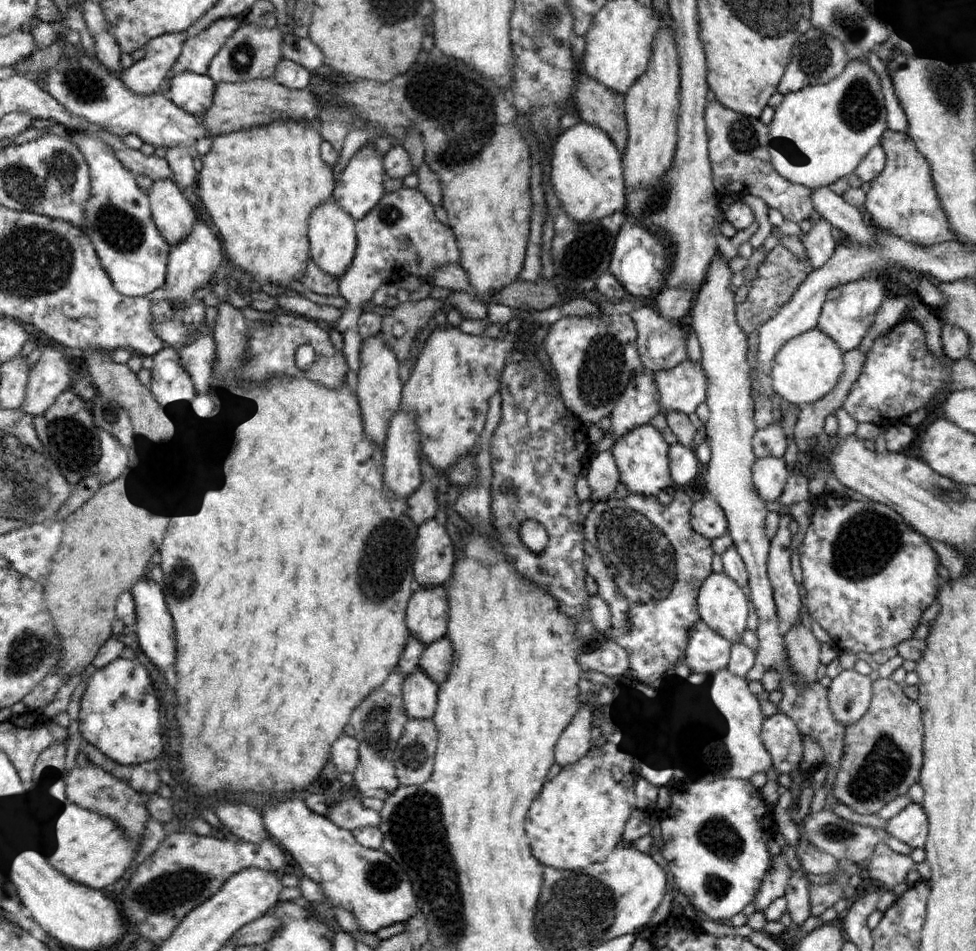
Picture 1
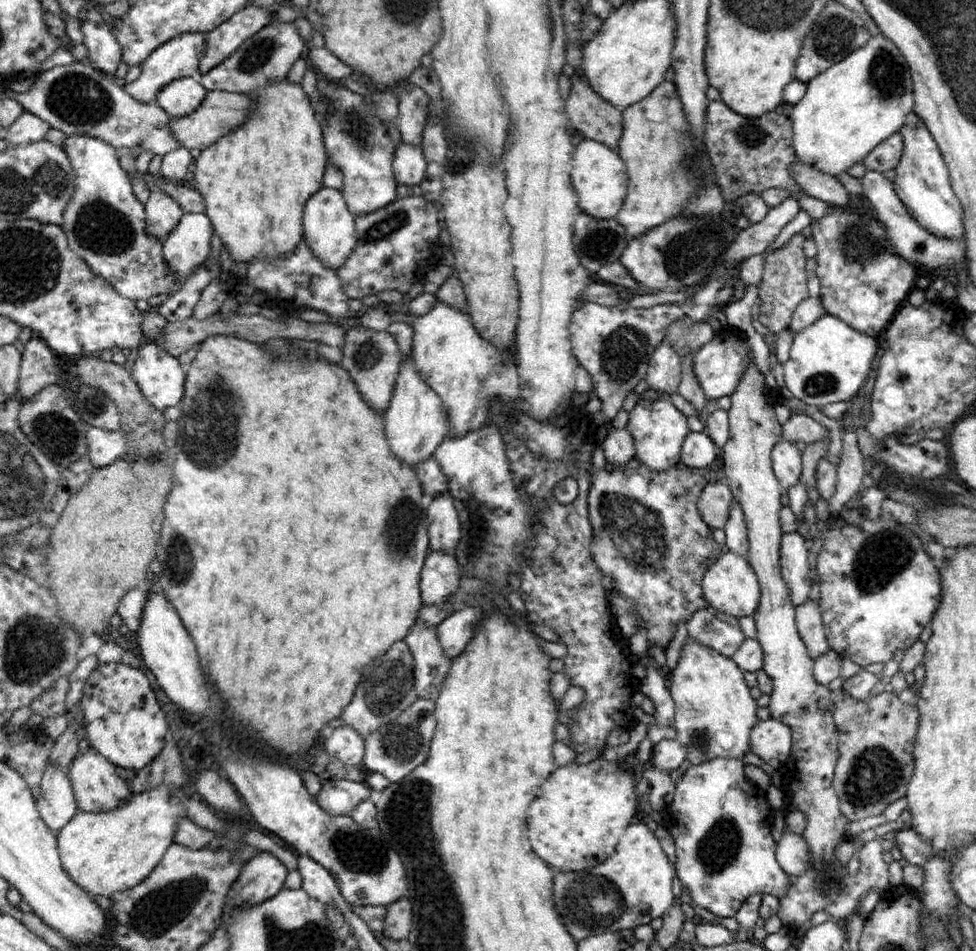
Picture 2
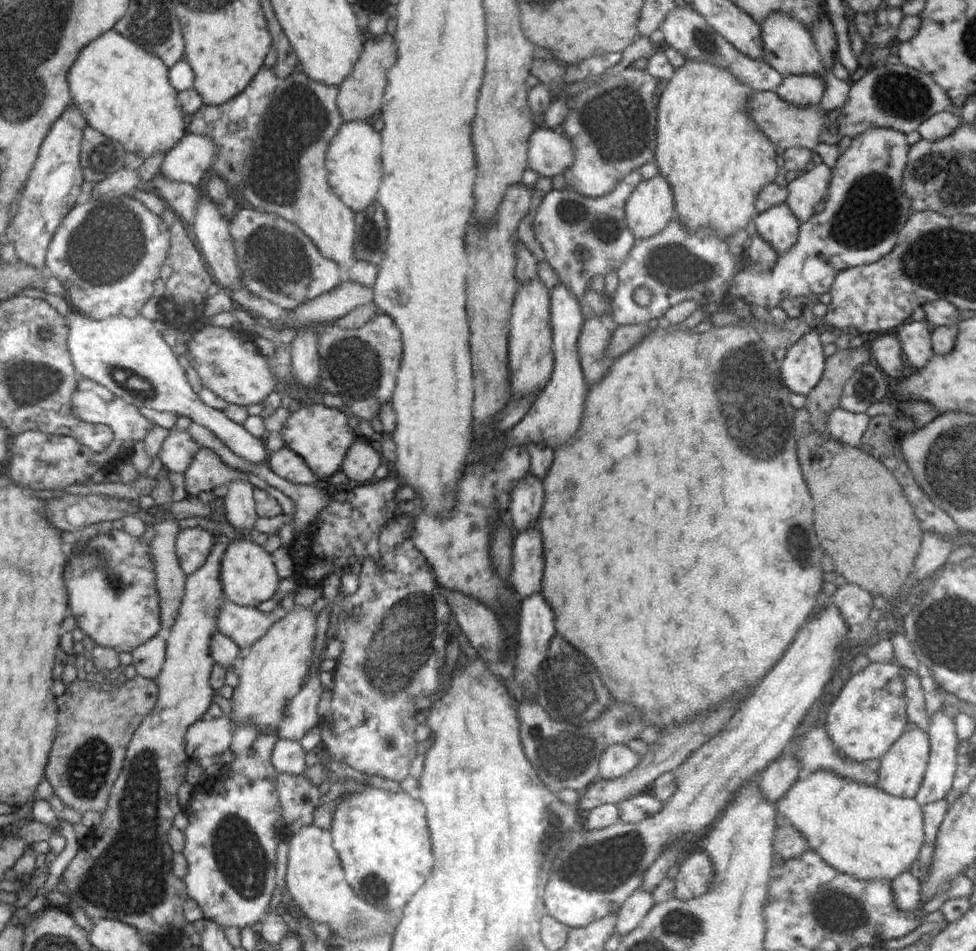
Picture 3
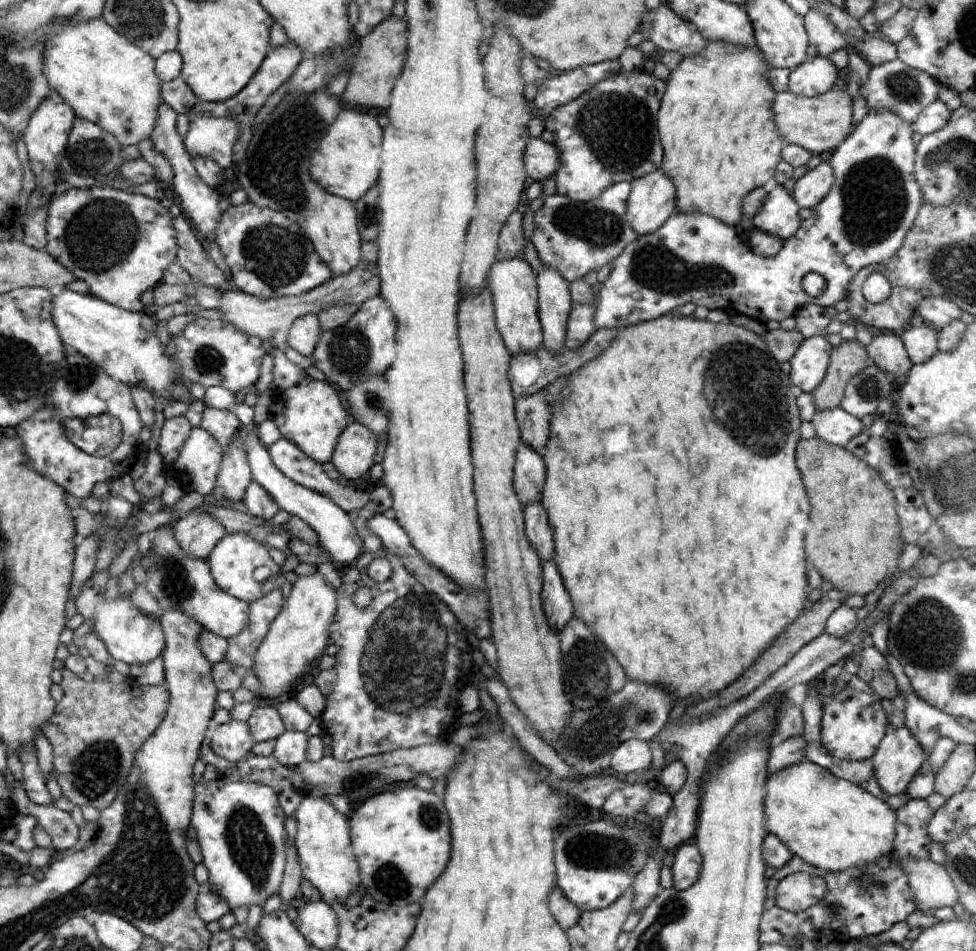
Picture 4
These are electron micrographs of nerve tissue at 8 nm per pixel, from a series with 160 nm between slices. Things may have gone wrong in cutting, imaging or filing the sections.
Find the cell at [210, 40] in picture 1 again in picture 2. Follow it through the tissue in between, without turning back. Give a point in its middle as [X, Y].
[220, 43]

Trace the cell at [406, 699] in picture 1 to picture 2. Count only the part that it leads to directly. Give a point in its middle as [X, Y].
[429, 664]

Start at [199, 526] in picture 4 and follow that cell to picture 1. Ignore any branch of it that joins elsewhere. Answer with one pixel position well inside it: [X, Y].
[785, 593]

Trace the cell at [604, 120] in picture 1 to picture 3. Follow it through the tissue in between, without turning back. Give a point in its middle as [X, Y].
[360, 98]

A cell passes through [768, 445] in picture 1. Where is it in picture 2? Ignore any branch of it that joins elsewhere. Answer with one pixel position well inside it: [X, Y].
[801, 428]

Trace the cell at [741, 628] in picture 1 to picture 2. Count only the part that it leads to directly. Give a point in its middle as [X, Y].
[729, 587]

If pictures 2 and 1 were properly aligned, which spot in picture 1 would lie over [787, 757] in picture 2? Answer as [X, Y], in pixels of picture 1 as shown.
[793, 754]

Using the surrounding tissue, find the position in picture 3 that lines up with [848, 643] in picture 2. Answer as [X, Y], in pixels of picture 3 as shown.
[133, 632]

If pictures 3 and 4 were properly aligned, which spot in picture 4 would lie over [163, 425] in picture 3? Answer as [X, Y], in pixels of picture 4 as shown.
[166, 420]

